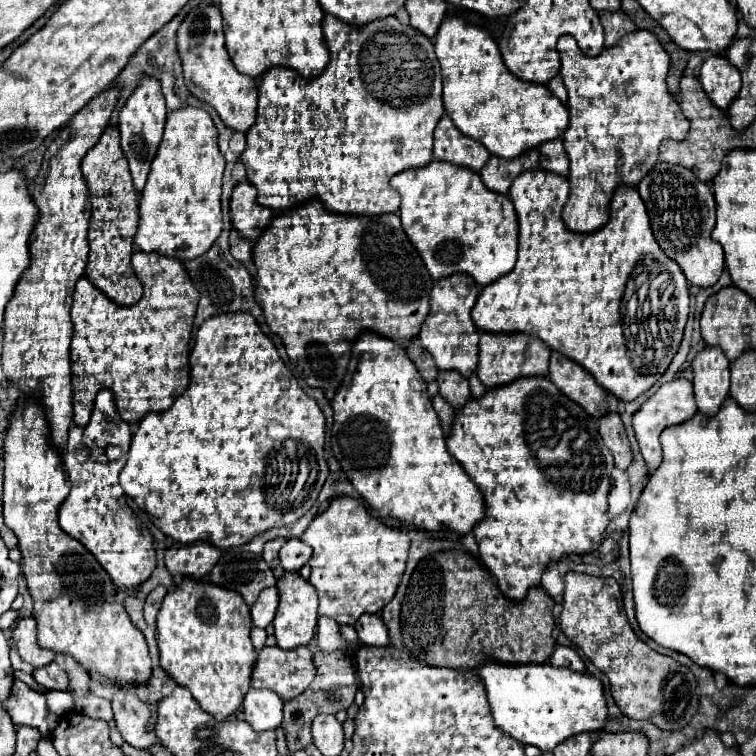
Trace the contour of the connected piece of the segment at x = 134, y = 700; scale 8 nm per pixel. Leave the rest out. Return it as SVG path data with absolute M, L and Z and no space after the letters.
M121 691L121 693L113 695L111 705L113 705L117 729L129 745L143 749L143 751L149 751L153 745L159 745L155 731L147 729L151 709L145 701L141 701L137 695L133 695L129 691L125 691L125 693Z

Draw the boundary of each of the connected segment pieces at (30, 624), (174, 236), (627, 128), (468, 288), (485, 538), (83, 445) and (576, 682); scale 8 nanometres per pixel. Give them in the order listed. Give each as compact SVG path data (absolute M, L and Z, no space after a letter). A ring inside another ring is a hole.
M21 617L15 621L15 627L11 629L11 639L15 641L19 657L37 667L45 667L55 659L55 653L49 649L41 649L37 645L37 633L35 633L35 619L33 617Z
M183 107L167 113L167 123L163 131L161 145L151 163L147 183L139 197L139 225L135 233L135 243L141 251L157 251L161 255L187 261L209 251L223 229L221 221L221 177L225 169L225 159L217 147L217 129L205 109Z
M633 31L597 57L583 55L571 35L561 35L557 51L561 55L561 77L569 93L569 125L563 133L563 145L571 161L567 177L571 191L563 205L563 221L575 233L593 233L607 223L609 201L615 187L619 183L637 185L639 179L643 179L643 175L647 175L647 171L657 163L659 143L667 137L683 139L689 131L689 121L681 113L679 103L667 91L665 77L669 71L669 55L651 31Z
M455 273L443 279L437 279L431 289L431 311L423 321L419 331L421 345L431 353L439 369L455 369L463 377L469 377L477 367L477 343L479 331L475 335L475 325L471 321L471 307L479 295L479 285L467 273Z
M543 375L519 377L519 379L515 379L515 381L507 383L507 385L487 389L479 399L471 397L465 403L465 407L459 407L457 413L455 413L455 419L453 419L449 437L447 437L447 449L461 463L461 467L465 469L465 473L469 475L469 479L473 483L477 483L477 487L481 489L483 499L485 499L485 517L473 527L473 535L475 535L477 545L479 545L479 557L489 567L489 571L495 575L499 589L503 589L503 593L509 599L513 599L513 601L521 601L527 595L527 589L529 587L535 587L535 585L541 583L541 575L543 575L543 571L545 571L545 567L547 567L547 563L551 559L559 559L559 557L569 555L569 553L577 553L577 555L591 553L603 541L605 529L609 525L609 519L605 515L605 509L607 509L607 493L609 493L609 487L611 487L611 471L613 471L615 465L613 465L613 455L605 447L605 443L603 443L597 427L599 427L597 425L597 419L591 419L581 405L577 405L567 395L563 395Z
M101 389L95 399L93 417L87 427L72 425L69 429L69 443L63 455L65 469L71 481L71 493L61 503L59 509L59 525L73 539L81 541L101 563L101 567L109 573L117 587L137 587L147 581L157 565L153 535L151 531L143 531L143 523L137 515L133 515L131 507L125 505L123 489L119 489L119 471L125 465L125 453L131 443L129 425L117 415L115 397L111 391ZM109 445L119 445L123 455L115 461L109 461L105 449Z
M489 659L477 667L477 675L485 687L495 725L519 743L535 745L541 751L553 751L571 735L599 731L607 719L603 683L589 673L567 671L551 663L507 665Z

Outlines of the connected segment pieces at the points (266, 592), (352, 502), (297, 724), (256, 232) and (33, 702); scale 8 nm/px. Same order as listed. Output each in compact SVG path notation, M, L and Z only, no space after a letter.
M267 587L259 593L259 599L255 601L255 605L251 607L251 621L255 627L267 627L277 611L277 603L279 603L279 595L277 595L277 587Z
M337 497L329 503L329 507L315 517L305 533L301 535L301 541L307 543L313 549L313 555L309 559L311 577L309 583L317 589L319 597L319 617L331 617L337 623L355 625L355 621L363 613L379 613L395 595L401 575L405 571L407 551L409 551L409 535L403 529L387 527L379 519L375 519L357 499L353 497Z
M343 651L315 653L313 663L315 663L315 671L317 671L313 683L307 687L307 691L303 691L301 695L297 695L295 699L291 699L283 705L281 727L287 737L287 755L293 751L299 751L299 749L307 749L311 745L311 721L321 713L337 713L341 709L347 709L353 703L357 687L359 687L353 659L347 653L343 653Z
M245 179L239 181L231 195L231 223L247 239L257 241L263 229L271 223L273 211L257 203L257 191Z
M15 679L13 687L11 687L11 695L3 703L3 707L15 725L37 727L43 733L43 737L49 737L57 725L57 717L47 711L43 693L29 689L25 683L21 683L17 679Z

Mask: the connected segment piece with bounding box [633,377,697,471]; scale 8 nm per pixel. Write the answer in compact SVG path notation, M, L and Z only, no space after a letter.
M677 377L665 385L661 385L657 389L655 395L651 395L643 405L641 409L633 415L633 429L635 429L635 437L637 437L637 443L639 443L639 449L641 449L641 455L649 467L649 471L655 471L661 463L661 443L659 443L659 435L665 427L669 425L677 425L677 423L683 423L687 419L691 419L697 411L697 405L695 405L695 395L693 395L693 383L683 379L683 377Z

